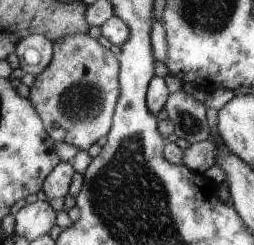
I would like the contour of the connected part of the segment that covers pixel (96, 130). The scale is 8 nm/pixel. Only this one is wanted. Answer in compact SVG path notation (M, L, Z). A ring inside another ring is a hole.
M88 33L67 34L52 42L52 60L48 66L35 75L32 86L29 87L28 100L35 107L44 126L44 132L54 141L64 142L80 150L87 150L100 136L103 136L112 126L114 105L119 95L118 84L119 64L117 55L91 38Z

